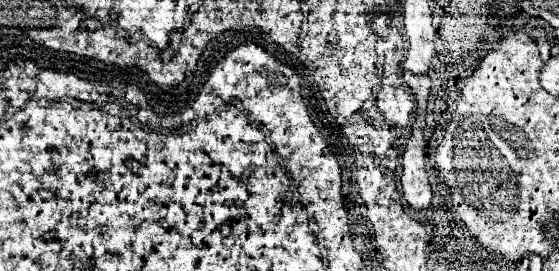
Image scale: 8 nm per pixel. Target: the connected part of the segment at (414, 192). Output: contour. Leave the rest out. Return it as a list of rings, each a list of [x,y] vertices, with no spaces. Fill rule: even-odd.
[[[416,127],[410,135],[402,155],[402,195],[412,211],[426,211],[432,203],[428,169],[436,169],[436,151],[440,151],[442,135],[424,135],[424,127]]]

